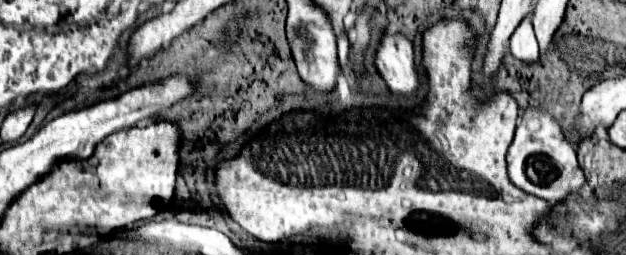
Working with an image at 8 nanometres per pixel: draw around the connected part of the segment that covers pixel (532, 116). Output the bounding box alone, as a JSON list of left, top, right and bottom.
[506,108,586,202]

